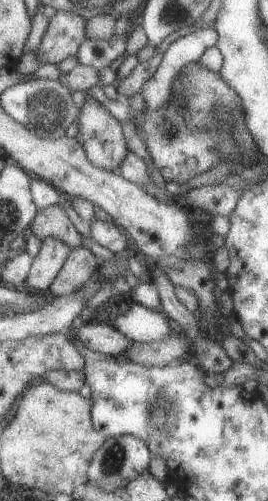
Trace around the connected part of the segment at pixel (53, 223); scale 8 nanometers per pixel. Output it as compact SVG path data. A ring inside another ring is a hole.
M58 204L38 208L27 230L40 241L47 237L55 237L70 249L81 245L81 235Z

